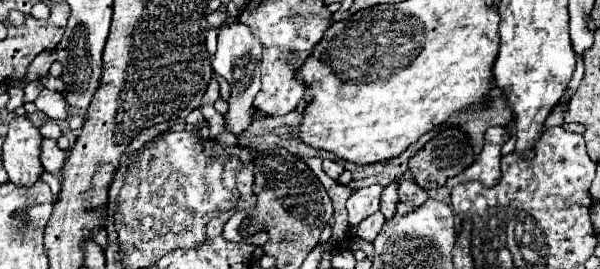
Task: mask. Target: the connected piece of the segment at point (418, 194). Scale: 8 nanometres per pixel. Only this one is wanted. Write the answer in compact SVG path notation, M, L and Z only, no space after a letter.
M401 176L397 180L397 184L399 184L397 194L399 194L401 202L407 202L411 206L421 206L421 202L425 202L429 198L427 192L421 186L417 186L417 182L413 178L403 178Z

